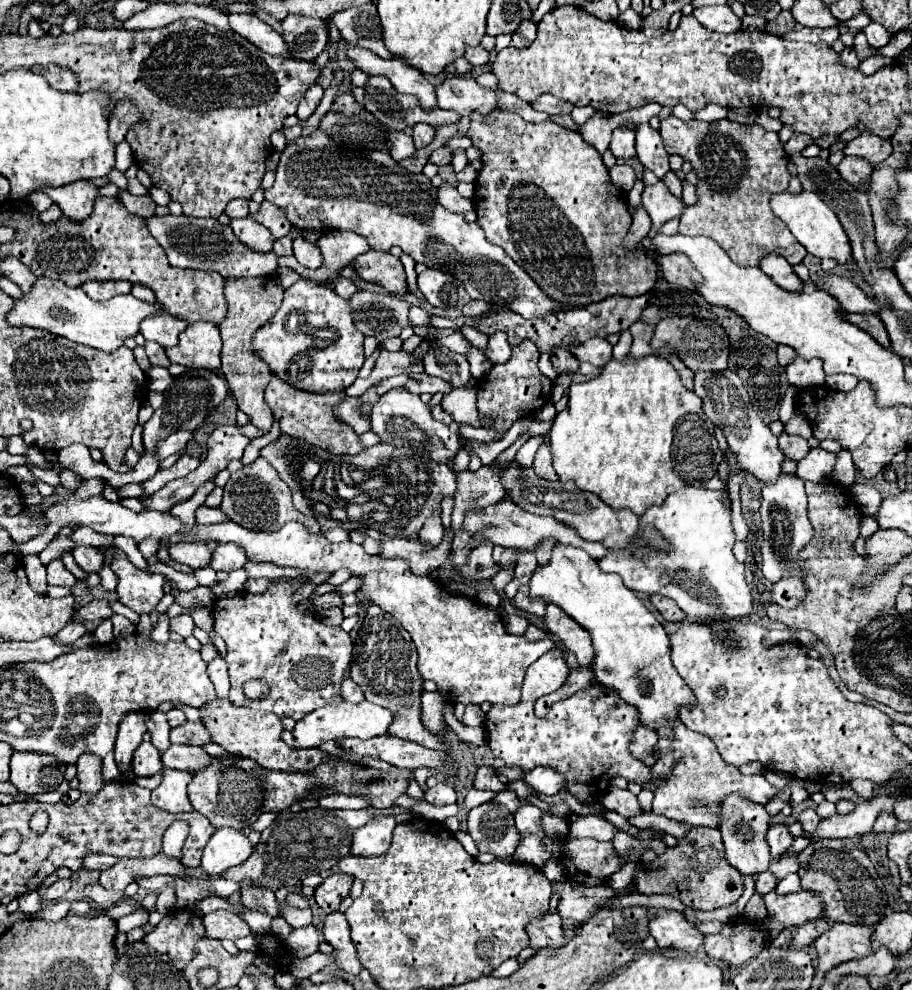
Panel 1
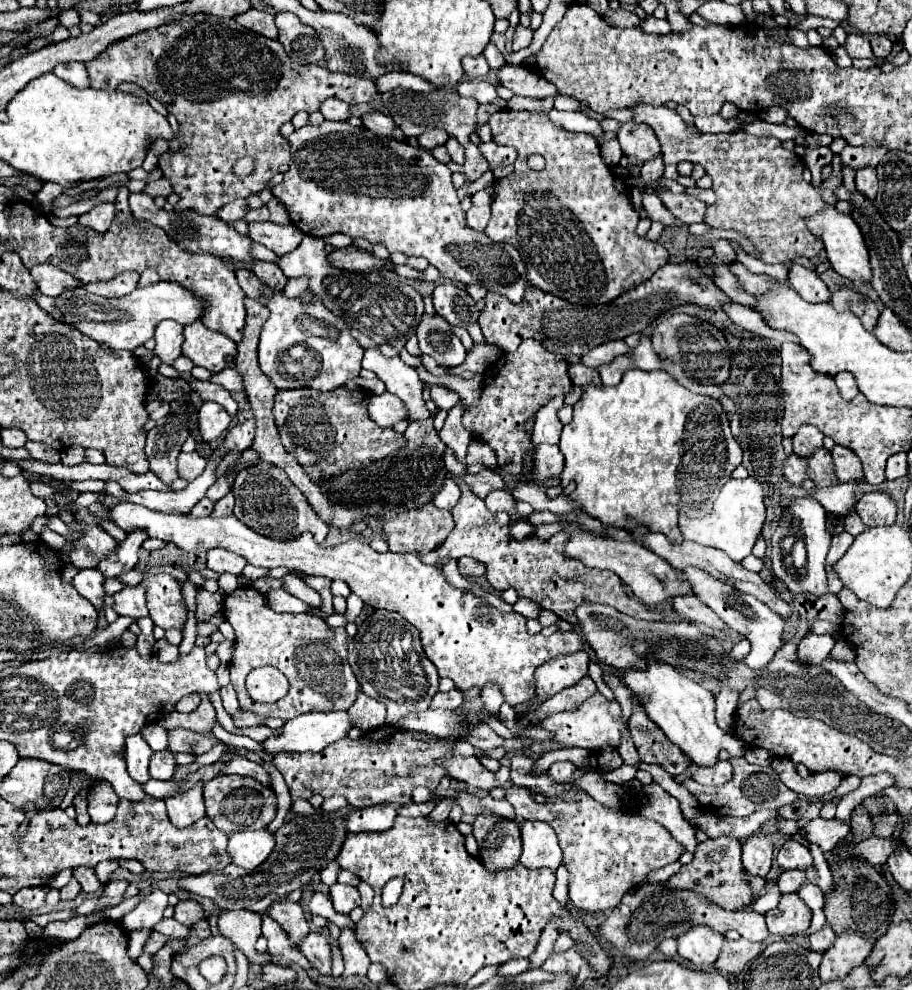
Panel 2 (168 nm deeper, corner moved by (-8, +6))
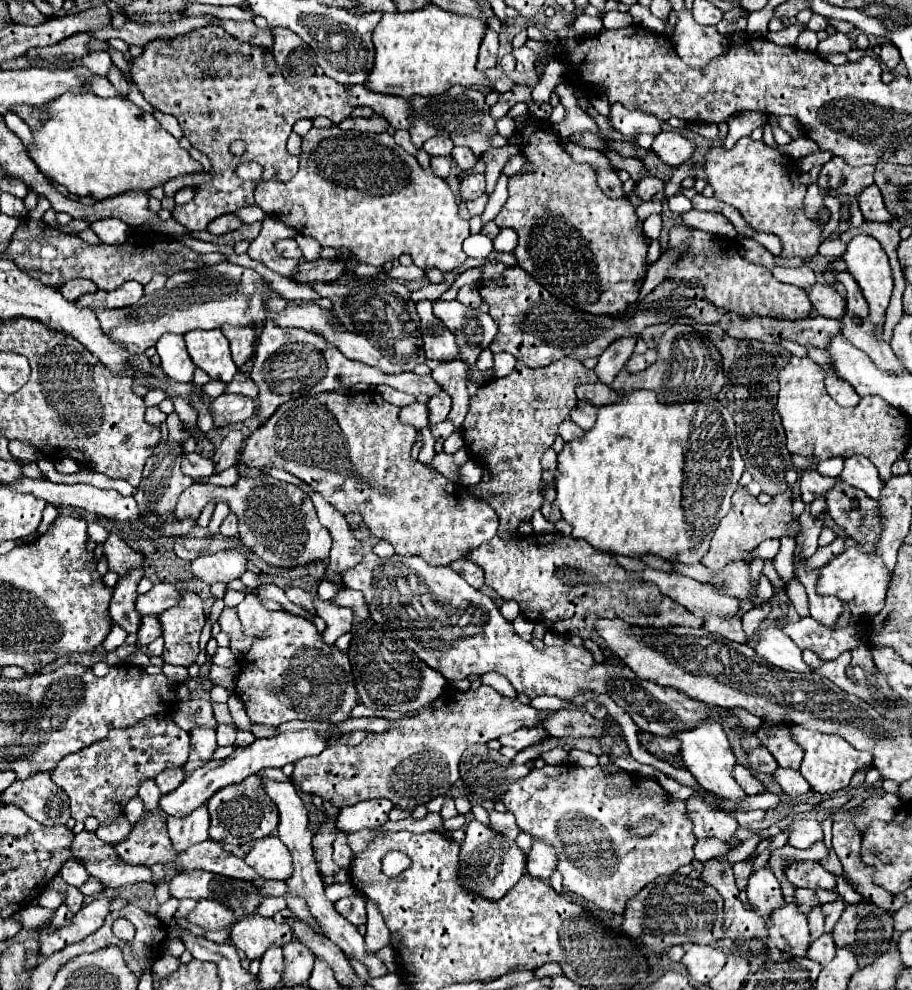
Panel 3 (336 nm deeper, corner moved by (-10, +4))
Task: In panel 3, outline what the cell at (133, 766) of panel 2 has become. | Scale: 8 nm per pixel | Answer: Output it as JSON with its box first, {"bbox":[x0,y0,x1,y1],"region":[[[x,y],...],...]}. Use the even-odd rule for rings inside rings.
{"bbox":[139,780,161,812],"region":[[[145,780],[139,788],[139,796],[143,798],[143,804],[145,804],[145,812],[155,812],[159,808],[159,798],[161,798],[161,792],[157,788],[157,784],[153,780]]]}

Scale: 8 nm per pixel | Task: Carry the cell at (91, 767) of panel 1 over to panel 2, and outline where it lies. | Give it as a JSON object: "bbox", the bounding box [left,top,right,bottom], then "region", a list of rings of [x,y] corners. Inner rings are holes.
{"bbox":[89,782,117,822],"region":[[[97,782],[89,796],[89,816],[91,822],[109,822],[117,810],[117,794],[109,782]]]}

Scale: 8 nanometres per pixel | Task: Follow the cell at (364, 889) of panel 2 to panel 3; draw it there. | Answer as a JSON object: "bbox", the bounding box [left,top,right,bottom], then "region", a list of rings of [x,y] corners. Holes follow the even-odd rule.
{"bbox":[365,898,391,952],"region":[[[365,898],[365,902],[367,902],[367,934],[365,934],[367,950],[369,952],[379,952],[381,948],[389,946],[391,932],[385,926],[379,908],[369,898]]]}

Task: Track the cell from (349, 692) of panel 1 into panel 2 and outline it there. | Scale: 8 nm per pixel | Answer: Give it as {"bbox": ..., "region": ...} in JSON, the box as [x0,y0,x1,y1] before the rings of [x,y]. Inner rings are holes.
{"bbox":[347,692,385,730],"region":[[[359,692],[357,700],[353,702],[353,706],[347,712],[355,718],[355,722],[357,722],[355,726],[361,730],[379,728],[385,724],[385,704],[369,698],[363,692]]]}

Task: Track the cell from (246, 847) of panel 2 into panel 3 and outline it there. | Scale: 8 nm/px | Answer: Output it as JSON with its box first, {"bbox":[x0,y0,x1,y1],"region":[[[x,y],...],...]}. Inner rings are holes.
{"bbox":[245,836,293,880],"region":[[[267,836],[255,842],[255,848],[245,856],[245,862],[267,880],[287,880],[293,872],[291,852],[277,836]]]}

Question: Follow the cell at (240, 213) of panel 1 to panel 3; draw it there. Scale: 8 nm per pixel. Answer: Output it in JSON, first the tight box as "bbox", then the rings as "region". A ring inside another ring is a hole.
{"bbox":[207,214,243,236],"region":[[[227,214],[227,216],[219,216],[219,218],[215,218],[215,220],[207,226],[207,230],[209,230],[211,234],[221,236],[221,234],[227,234],[227,232],[237,230],[241,224],[243,224],[243,222],[241,222],[235,214]]]}

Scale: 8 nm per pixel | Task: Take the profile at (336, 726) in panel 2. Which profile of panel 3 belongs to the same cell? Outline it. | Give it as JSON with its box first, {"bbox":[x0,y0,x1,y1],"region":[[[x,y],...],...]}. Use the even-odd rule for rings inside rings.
{"bbox":[159,730,327,818],"region":[[[301,730],[301,732],[283,732],[283,734],[277,734],[273,738],[261,738],[261,740],[255,740],[251,746],[245,746],[245,748],[235,748],[235,752],[225,758],[225,760],[211,760],[207,762],[205,766],[201,766],[197,772],[191,772],[187,774],[185,782],[173,790],[171,794],[163,794],[161,796],[161,802],[159,802],[159,808],[163,808],[169,816],[175,816],[175,818],[183,818],[183,816],[189,816],[195,808],[207,804],[207,800],[219,790],[219,788],[225,788],[225,786],[231,786],[231,784],[239,784],[243,782],[247,776],[251,774],[257,774],[265,768],[283,768],[285,764],[295,764],[297,760],[301,758],[307,758],[307,756],[317,756],[321,754],[321,750],[327,746],[327,740],[317,736],[315,730]]]}

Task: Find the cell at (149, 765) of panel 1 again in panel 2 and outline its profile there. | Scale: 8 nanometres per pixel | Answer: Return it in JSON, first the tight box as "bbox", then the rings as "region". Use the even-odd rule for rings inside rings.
{"bbox":[149,750,177,780],"region":[[[169,750],[153,752],[151,764],[149,764],[149,774],[151,774],[151,778],[157,778],[157,780],[171,780],[175,766],[177,764],[175,764],[173,754]]]}

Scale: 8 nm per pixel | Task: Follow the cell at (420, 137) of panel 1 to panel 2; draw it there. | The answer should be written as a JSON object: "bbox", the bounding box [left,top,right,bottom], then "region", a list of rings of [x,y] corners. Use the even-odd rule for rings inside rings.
{"bbox":[419,128,449,150],"region":[[[431,128],[431,130],[427,130],[419,136],[419,146],[425,148],[425,150],[433,150],[437,146],[443,146],[447,142],[447,138],[449,138],[449,134],[445,130]]]}

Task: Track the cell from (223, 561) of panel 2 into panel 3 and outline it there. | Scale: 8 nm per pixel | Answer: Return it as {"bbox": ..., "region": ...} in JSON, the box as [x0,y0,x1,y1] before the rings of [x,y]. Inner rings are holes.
{"bbox":[191,550,247,584],"region":[[[223,550],[211,556],[201,556],[191,562],[193,574],[203,580],[205,584],[215,582],[231,582],[235,578],[241,578],[245,572],[247,558],[241,552],[235,550]]]}

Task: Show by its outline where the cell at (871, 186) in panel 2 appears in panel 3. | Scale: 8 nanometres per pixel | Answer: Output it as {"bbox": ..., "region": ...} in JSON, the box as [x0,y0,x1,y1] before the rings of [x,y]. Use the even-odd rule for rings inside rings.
{"bbox":[859,184,893,222],"region":[[[875,184],[871,188],[865,188],[865,192],[859,196],[859,208],[867,222],[891,222],[893,220],[893,216],[885,208],[883,196]]]}

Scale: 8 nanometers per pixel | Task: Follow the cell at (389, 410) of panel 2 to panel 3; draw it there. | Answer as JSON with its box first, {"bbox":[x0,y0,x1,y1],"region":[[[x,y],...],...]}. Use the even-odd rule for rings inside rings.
{"bbox":[401,402,429,428],"region":[[[413,402],[409,406],[405,406],[401,410],[401,422],[403,424],[411,424],[415,428],[425,428],[429,426],[429,412],[427,412],[427,404],[419,404],[419,402]]]}

